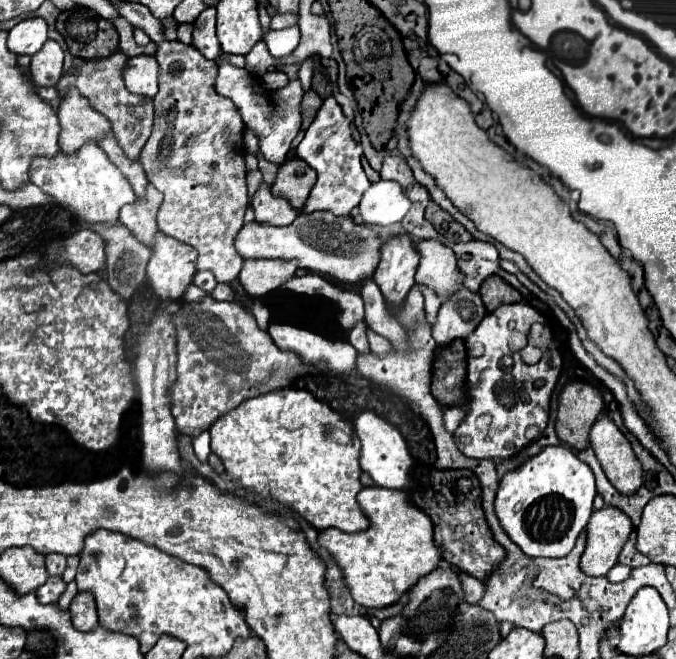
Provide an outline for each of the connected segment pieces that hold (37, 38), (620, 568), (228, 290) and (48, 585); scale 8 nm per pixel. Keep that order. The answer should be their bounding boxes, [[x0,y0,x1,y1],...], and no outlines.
[[7,18,47,54],[607,564,631,582],[211,283,234,301],[35,576,65,604]]

